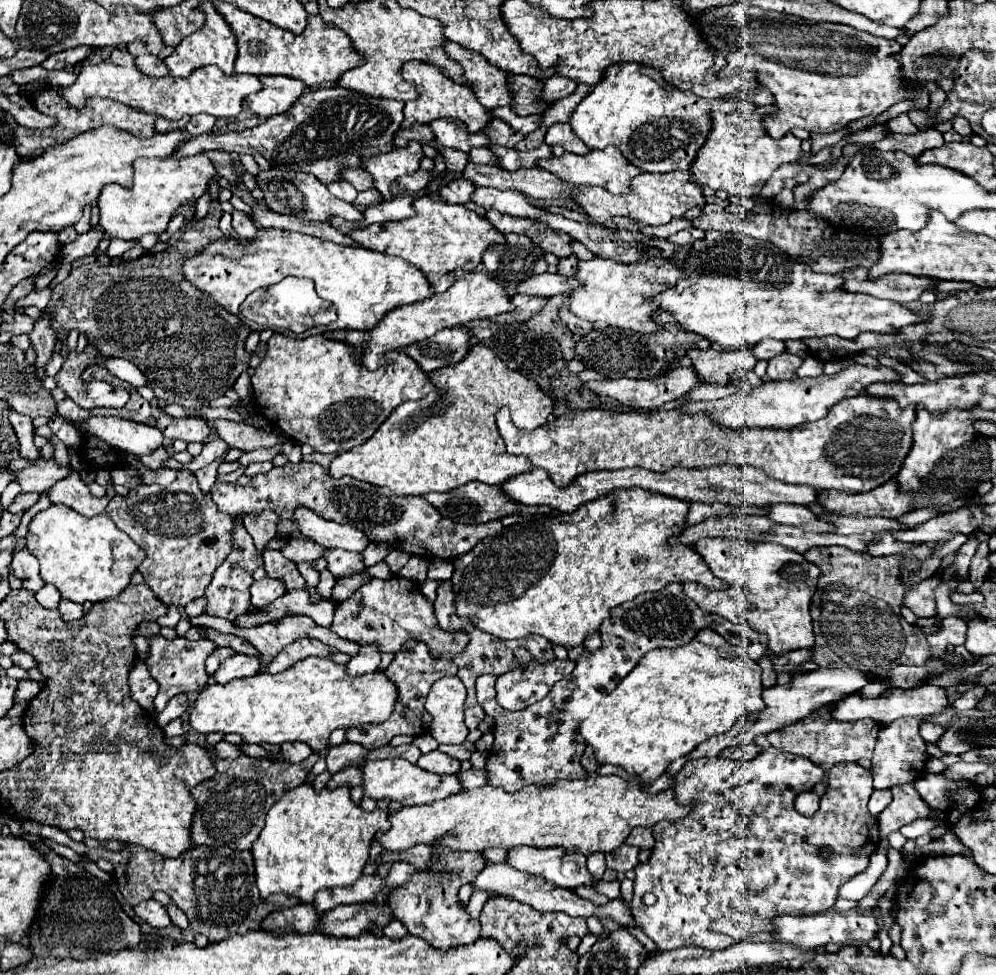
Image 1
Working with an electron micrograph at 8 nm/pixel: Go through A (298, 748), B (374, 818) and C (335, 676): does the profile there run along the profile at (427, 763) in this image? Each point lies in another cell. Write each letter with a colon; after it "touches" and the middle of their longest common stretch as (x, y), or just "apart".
A: apart
B: apart
C: apart

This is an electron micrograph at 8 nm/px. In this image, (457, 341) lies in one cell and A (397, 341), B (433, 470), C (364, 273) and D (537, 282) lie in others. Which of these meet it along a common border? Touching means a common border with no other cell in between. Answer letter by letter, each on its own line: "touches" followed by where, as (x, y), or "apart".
A: touches (432, 335)
B: touches (452, 363)
C: apart
D: apart

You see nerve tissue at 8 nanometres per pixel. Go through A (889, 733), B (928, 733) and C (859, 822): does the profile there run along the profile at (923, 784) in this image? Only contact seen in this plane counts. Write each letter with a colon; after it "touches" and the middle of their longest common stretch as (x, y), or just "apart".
A: touches (917, 777)
B: apart
C: apart

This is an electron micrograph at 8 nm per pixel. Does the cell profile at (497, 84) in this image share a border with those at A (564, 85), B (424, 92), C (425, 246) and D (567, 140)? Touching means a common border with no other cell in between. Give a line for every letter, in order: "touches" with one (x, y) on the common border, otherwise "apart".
A: apart
B: touches (477, 98)
C: apart
D: apart

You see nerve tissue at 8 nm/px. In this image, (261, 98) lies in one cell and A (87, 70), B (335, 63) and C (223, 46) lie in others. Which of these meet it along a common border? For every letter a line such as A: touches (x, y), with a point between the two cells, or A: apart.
A: touches (256, 91)
B: touches (285, 76)
C: apart

